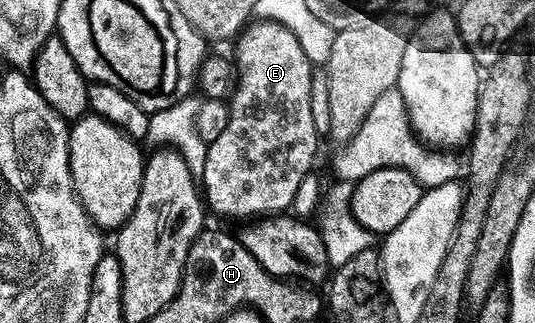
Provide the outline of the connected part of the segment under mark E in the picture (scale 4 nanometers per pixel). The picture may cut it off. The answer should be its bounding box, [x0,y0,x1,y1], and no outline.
[201,19,321,221]

